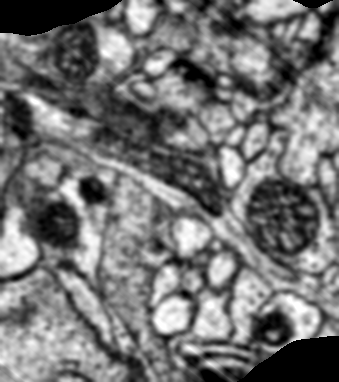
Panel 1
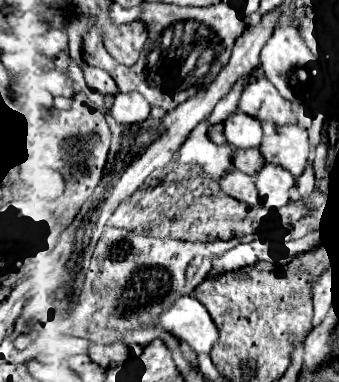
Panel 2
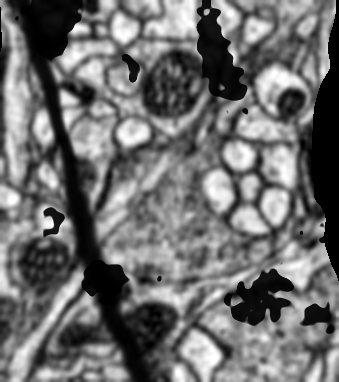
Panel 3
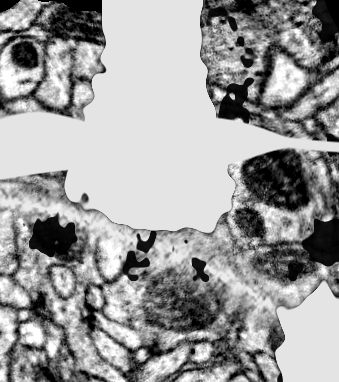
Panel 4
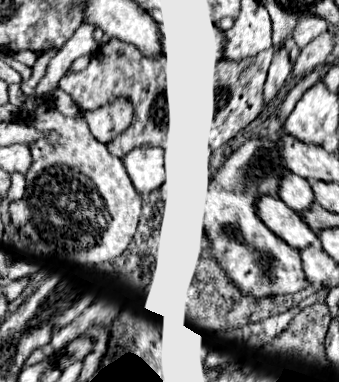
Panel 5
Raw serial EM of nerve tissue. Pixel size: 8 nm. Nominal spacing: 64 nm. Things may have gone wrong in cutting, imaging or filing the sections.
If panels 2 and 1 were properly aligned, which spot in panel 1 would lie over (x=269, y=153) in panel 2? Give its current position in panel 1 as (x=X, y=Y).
(x=198, y=308)

